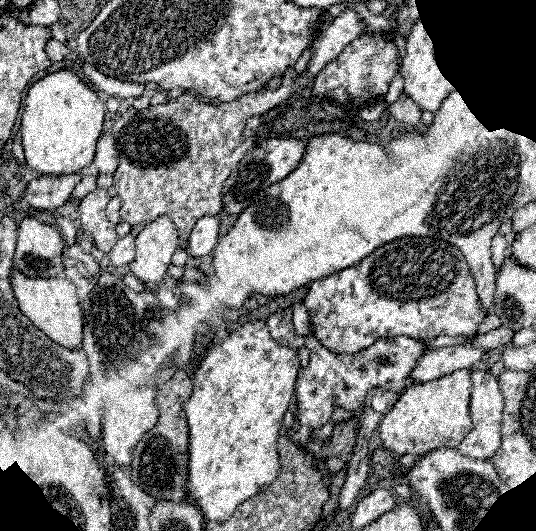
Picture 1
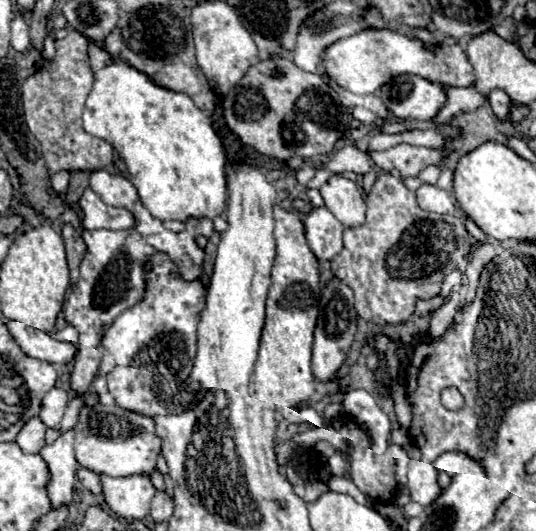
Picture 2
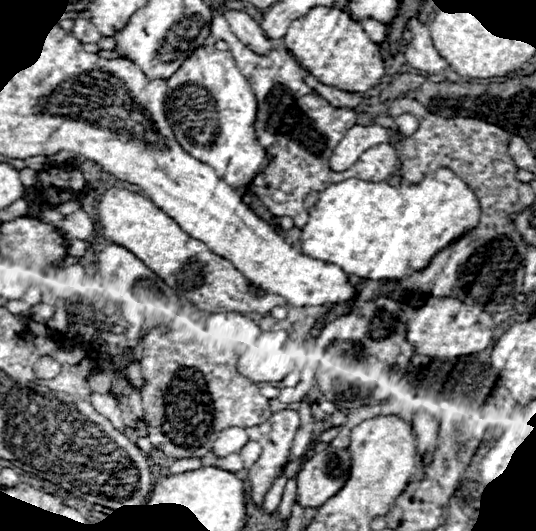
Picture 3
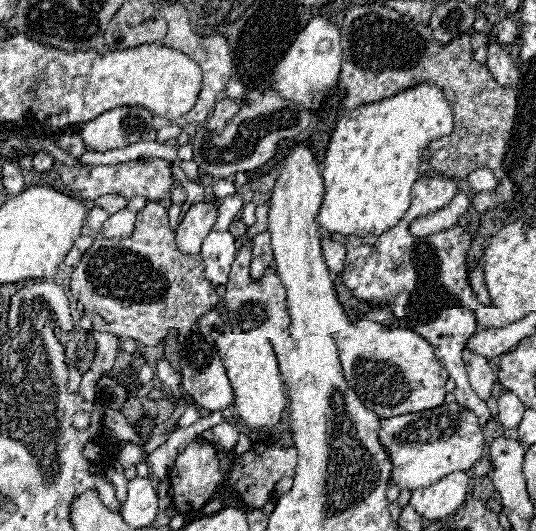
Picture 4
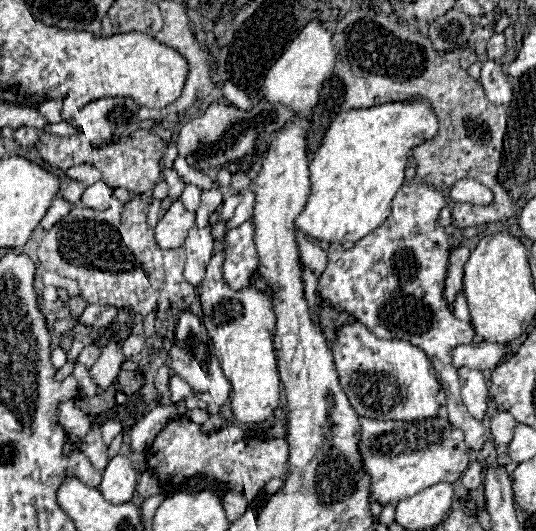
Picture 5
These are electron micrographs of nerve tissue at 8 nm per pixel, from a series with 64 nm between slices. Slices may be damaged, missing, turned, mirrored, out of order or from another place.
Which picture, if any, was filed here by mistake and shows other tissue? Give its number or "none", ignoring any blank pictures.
none

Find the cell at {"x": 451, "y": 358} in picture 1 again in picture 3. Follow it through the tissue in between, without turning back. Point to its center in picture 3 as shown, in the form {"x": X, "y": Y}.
{"x": 250, "y": 35}

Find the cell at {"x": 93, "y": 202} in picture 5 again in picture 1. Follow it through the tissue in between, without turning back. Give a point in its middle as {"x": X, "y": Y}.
{"x": 106, "y": 159}

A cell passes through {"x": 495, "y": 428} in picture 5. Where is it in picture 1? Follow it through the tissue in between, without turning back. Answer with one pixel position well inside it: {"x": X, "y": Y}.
{"x": 523, "y": 359}

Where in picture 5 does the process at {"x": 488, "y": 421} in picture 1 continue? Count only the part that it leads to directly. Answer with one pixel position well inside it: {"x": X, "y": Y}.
{"x": 481, "y": 356}

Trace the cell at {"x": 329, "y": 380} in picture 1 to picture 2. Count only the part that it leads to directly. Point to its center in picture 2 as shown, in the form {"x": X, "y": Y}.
{"x": 111, "y": 282}

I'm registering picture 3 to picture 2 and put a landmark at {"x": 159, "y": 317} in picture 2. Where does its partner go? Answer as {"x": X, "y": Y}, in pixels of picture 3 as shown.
{"x": 240, "y": 143}

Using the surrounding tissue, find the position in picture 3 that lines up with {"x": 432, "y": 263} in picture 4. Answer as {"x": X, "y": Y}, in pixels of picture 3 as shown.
{"x": 312, "y": 131}

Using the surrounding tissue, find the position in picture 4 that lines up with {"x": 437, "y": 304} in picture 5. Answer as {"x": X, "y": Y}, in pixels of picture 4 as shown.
{"x": 461, "y": 293}

